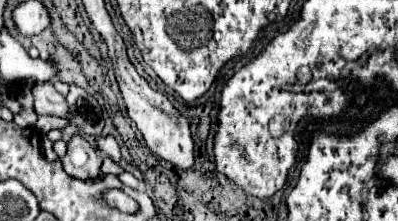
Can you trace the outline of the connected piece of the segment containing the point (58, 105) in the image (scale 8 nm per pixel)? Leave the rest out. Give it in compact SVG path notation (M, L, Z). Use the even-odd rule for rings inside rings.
M36 83L36 87L32 89L32 95L36 99L36 113L38 115L56 115L56 117L68 115L66 99L56 93L52 83Z

